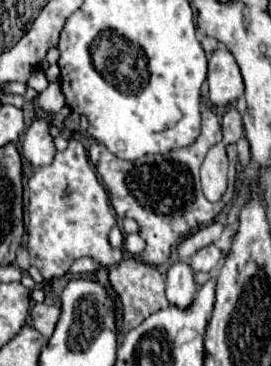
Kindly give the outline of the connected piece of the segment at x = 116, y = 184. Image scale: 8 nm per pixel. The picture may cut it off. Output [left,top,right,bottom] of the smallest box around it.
[89,110,237,264]

